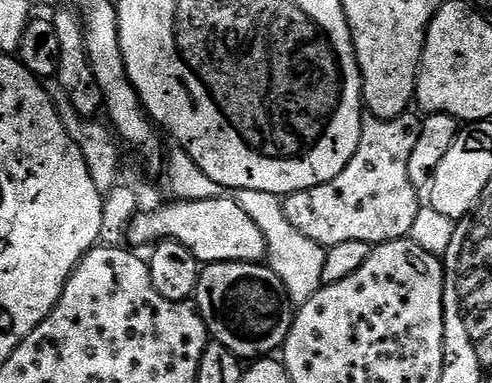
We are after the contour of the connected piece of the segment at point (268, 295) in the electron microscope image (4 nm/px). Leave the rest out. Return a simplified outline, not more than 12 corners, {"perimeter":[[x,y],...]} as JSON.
{"perimeter":[[265,262],[204,265],[195,307],[245,362],[276,353],[295,315]]}

